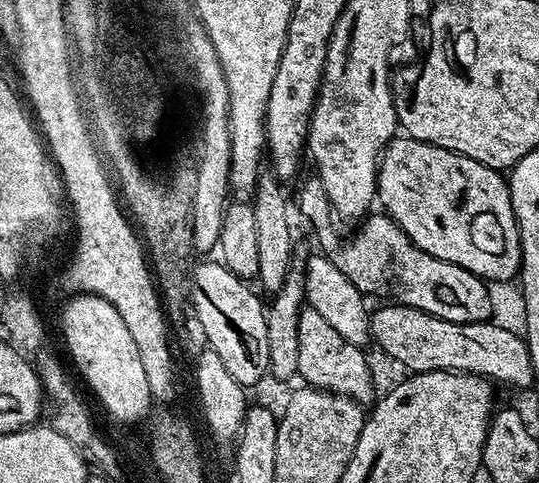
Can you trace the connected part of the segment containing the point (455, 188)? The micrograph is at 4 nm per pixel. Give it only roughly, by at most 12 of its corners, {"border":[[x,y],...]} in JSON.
{"border":[[394,137],[380,209],[486,283],[521,273],[502,171]]}

